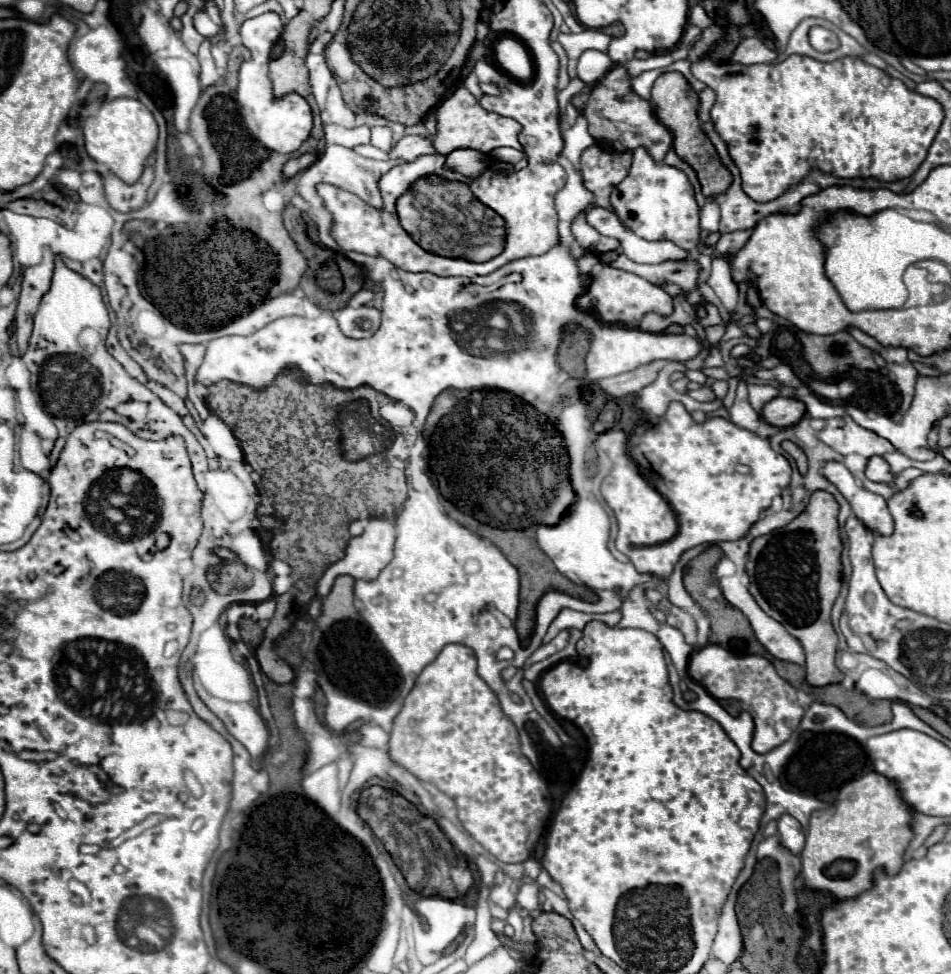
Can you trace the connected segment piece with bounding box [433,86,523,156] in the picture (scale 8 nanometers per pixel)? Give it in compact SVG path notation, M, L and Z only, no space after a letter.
M459 86L439 108L437 108L437 134L433 136L433 146L439 154L449 154L449 150L455 150L457 146L469 146L475 150L481 150L489 154L497 146L511 146L517 150L523 150L519 142L521 124L513 118L499 116L495 112L487 112L479 100L465 88Z

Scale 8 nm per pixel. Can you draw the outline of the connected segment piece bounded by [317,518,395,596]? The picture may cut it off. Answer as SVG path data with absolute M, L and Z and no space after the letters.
M373 518L373 520L367 522L367 526L365 526L363 520L355 520L349 526L349 532L351 532L351 536L357 536L357 538L351 538L351 542L347 546L347 552L345 552L345 558L341 558L333 566L329 566L327 572L321 576L321 580L317 584L317 588L319 588L317 594L319 596L327 596L331 586L333 586L333 582L335 582L335 578L341 576L341 574L349 574L355 580L371 582L393 560L393 544L395 544L395 524L393 524L393 520L389 520L389 518Z

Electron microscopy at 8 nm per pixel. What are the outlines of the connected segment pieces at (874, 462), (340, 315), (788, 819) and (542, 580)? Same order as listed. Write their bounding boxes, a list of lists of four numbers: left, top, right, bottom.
[[865,456,893,482],[337,306,381,338],[779,814,805,854],[443,500,599,642]]

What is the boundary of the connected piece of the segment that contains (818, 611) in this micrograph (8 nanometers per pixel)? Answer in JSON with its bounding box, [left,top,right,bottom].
[747,490,843,686]

